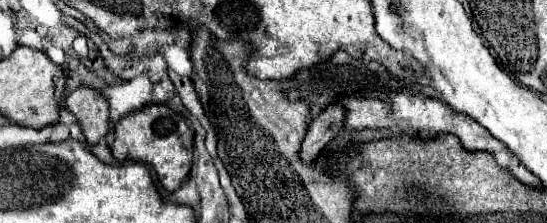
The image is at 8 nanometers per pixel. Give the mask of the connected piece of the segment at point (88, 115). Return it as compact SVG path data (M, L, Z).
M83 86L71 92L63 106L73 112L83 126L85 138L89 144L99 142L109 130L109 102L95 88Z

